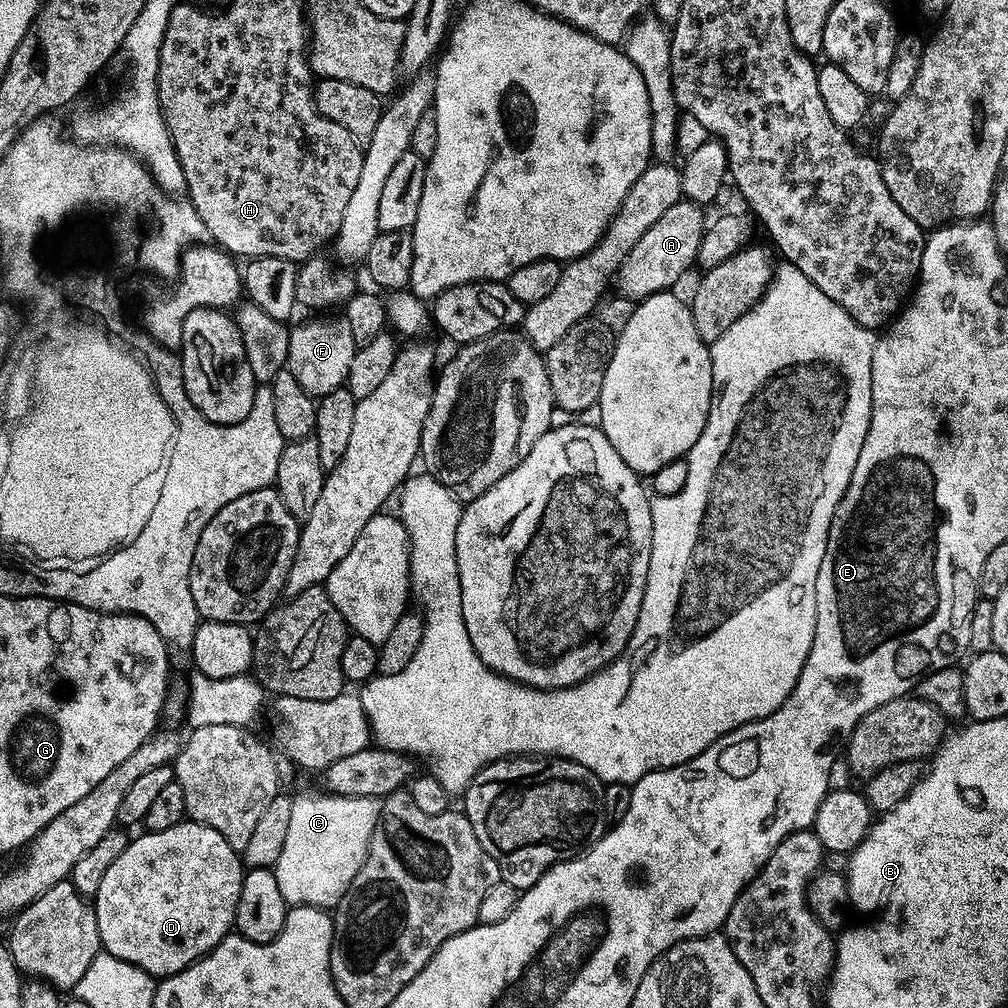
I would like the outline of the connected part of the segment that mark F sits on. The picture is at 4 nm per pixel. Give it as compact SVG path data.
M343 315L336 316L318 318L289 331L287 369L307 392L318 398L343 387L358 347L348 320Z

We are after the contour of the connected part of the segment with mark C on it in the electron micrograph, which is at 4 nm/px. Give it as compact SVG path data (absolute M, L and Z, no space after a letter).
M331 794L292 796L290 827L274 869L278 890L289 906L335 909L358 874L380 816L378 798L350 798Z

